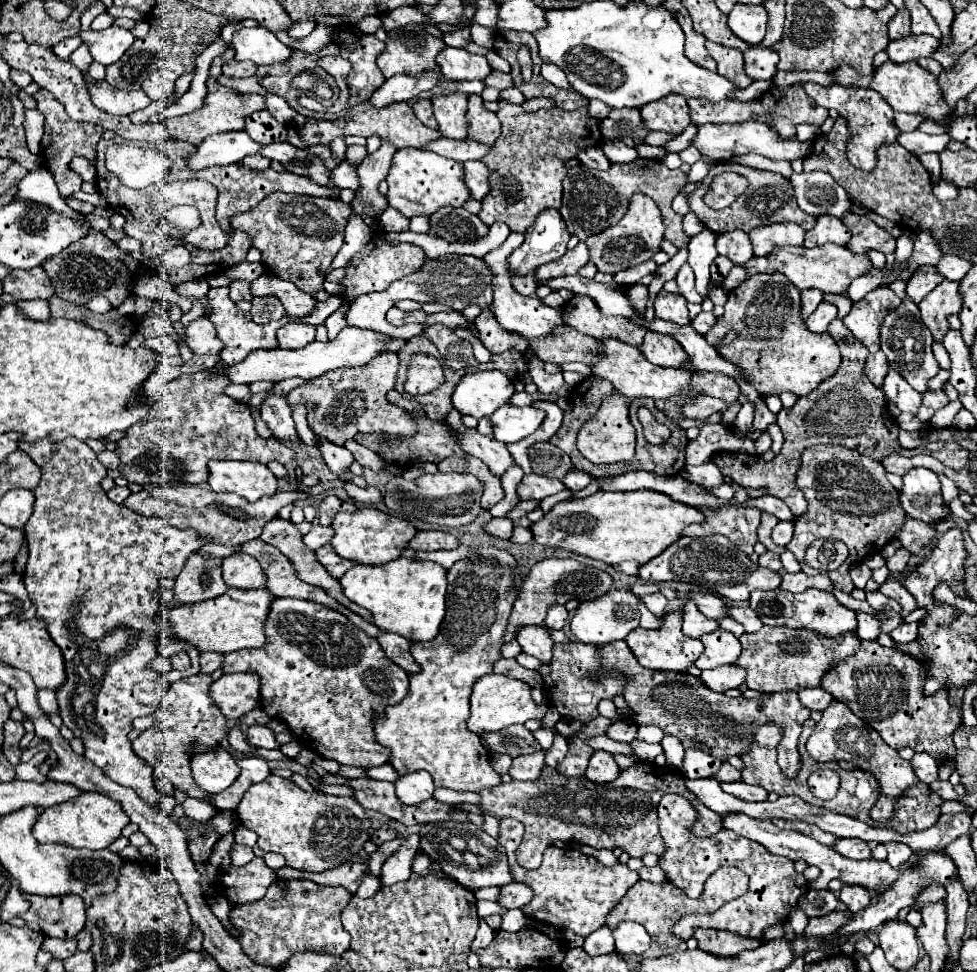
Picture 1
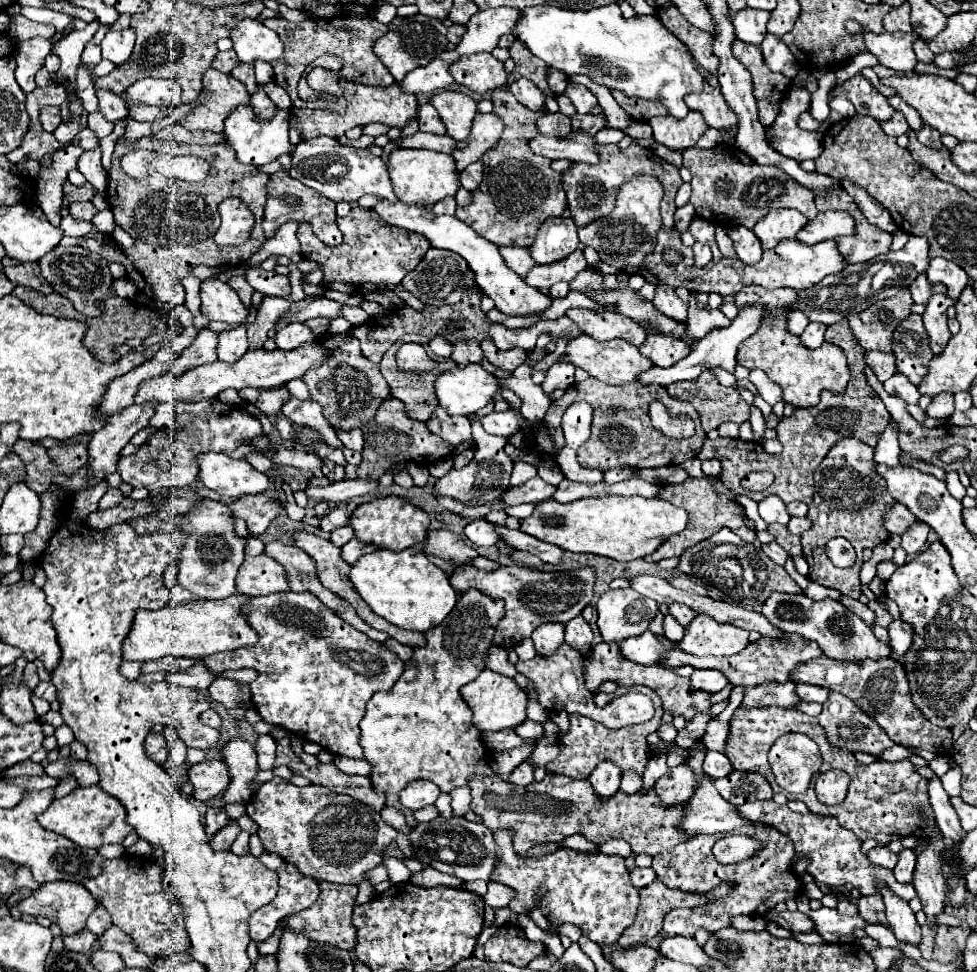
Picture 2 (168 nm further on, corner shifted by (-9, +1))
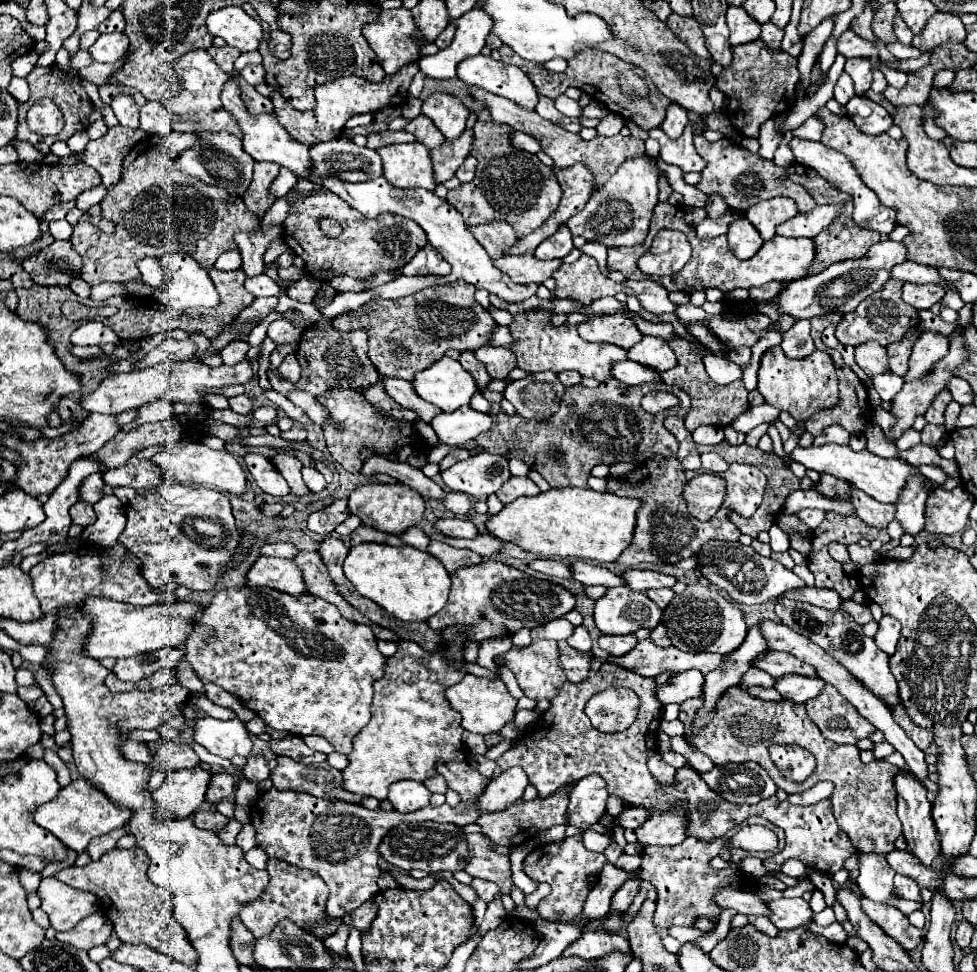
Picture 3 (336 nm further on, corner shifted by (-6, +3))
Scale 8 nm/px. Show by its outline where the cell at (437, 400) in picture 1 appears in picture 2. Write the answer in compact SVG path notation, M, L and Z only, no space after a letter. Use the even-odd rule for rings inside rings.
M429 343L425 345L425 349L432 360L438 361L438 365L436 365L436 369L432 369L424 377L420 377L420 375L408 377L408 373L400 373L395 362L396 344L386 351L382 361L380 361L382 375L390 387L390 397L396 397L398 401L402 401L408 417L412 417L416 421L426 421L432 415L434 407L438 407L436 395L434 395L436 375L440 375L446 369L459 366L452 359L436 356L430 350Z

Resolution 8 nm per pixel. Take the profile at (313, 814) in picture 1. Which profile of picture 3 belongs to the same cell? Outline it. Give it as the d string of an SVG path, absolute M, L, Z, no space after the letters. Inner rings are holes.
M513 767L503 771L497 779L491 779L485 795L481 795L481 801L477 801L473 807L465 807L465 803L459 803L455 809L451 809L445 803L441 807L429 805L413 813L371 811L357 803L321 799L301 791L279 791L273 787L259 795L259 799L249 809L249 815L257 831L257 845L269 857L287 861L299 869L311 869L321 875L331 889L331 895L327 899L327 913L333 917L343 917L345 913L357 909L379 893L379 843L393 827L401 823L423 823L427 819L463 827L467 823L475 823L477 815L481 815L483 811L501 811L515 803L519 797L523 797L527 783L529 781L525 771L521 767Z

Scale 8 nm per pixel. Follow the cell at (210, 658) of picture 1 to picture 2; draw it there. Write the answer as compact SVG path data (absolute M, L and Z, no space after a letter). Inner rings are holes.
M196 661L186 671L176 671L176 673L166 675L166 681L170 681L172 685L190 687L190 689L196 689L196 691L206 691L214 679L216 679L216 675L210 673L200 661Z

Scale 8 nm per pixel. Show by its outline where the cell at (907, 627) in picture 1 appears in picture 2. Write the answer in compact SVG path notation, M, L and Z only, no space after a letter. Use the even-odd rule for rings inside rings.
M894 619L890 625L888 625L888 633L890 633L890 649L900 657L904 655L908 649L910 649L910 643L912 643L912 627L908 623L904 623L902 619Z

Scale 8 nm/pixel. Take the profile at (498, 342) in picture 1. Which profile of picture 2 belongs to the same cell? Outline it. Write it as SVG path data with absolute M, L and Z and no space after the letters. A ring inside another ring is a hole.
M482 341L480 343L484 357L496 367L506 373L512 373L516 367L520 367L526 361L526 351L524 349L510 349L510 351L500 351L492 341Z

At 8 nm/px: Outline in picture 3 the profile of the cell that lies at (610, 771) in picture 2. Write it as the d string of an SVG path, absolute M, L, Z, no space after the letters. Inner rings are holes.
M593 773L581 779L569 793L569 825L587 829L597 823L597 819L605 813L607 797L607 783L601 775Z

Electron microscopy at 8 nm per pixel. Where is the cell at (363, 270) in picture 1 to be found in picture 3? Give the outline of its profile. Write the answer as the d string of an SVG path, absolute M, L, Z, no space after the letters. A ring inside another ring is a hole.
M319 191L303 199L291 199L291 203L291 215L285 219L285 241L289 249L305 261L307 275L321 283L339 275L369 279L381 271L397 271L427 243L425 231L411 219L401 219L399 215L365 219L357 209L349 207L343 199L329 191ZM321 217L337 219L343 227L343 233L337 239L325 237L317 225Z

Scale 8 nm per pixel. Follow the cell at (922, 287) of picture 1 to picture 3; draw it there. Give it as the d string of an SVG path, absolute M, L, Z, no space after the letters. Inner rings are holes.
M905 283L903 285L903 301L913 305L915 309L929 309L931 305L939 303L941 297L945 295L943 287L937 287L933 283L927 285L915 285L915 283Z

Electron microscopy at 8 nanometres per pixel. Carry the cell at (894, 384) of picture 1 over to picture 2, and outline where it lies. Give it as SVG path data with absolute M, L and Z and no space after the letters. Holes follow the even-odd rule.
M896 373L896 375L892 375L888 381L884 381L884 389L886 389L890 395L896 395L896 397L904 399L906 403L918 403L918 399L920 399L918 387L912 385L902 373Z

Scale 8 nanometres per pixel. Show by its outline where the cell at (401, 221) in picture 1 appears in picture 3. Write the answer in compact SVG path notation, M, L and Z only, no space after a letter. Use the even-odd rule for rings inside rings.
M347 137L311 145L311 179L337 177L349 183L371 181L383 175L381 157L369 147L359 147Z

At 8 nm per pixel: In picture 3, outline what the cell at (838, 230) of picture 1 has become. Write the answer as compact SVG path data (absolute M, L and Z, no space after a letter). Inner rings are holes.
M845 203L839 205L815 205L809 213L799 213L797 217L781 223L777 227L777 235L783 237L815 237L829 227L837 219L837 215L845 209Z

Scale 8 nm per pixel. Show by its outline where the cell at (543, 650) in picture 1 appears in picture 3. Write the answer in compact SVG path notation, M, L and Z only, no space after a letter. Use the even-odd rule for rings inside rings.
M553 619L549 623L545 623L545 627L535 627L531 631L531 637L537 639L555 639L555 641L563 641L573 633L573 625L567 619Z

